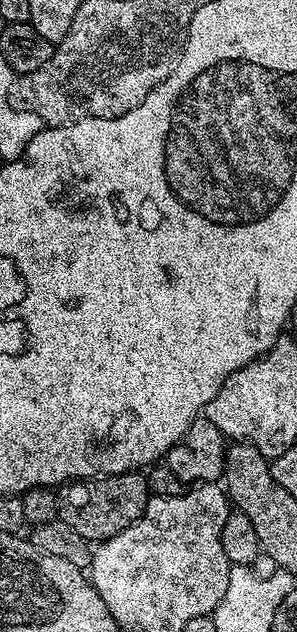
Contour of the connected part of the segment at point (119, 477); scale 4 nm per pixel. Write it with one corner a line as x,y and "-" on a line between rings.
140,471
70,480
56,489
57,514
75,534
90,542
110,540
141,517
149,497
148,479

